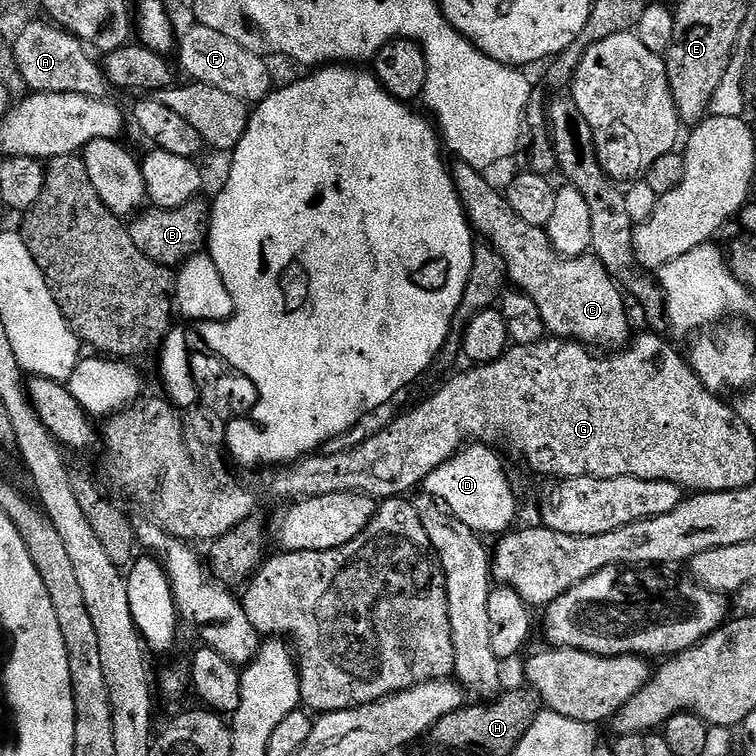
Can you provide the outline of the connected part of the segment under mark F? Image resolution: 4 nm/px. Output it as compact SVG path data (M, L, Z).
M193 23L191 27L178 36L180 64L189 81L215 86L250 106L260 103L273 91L270 70L259 53L234 42L218 30L210 30L210 26Z

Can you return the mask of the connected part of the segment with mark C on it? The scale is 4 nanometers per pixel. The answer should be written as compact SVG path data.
M459 162L451 165L450 175L454 190L460 195L463 215L467 216L468 223L500 256L506 265L506 276L511 287L518 292L525 292L534 300L534 306L542 314L545 329L553 337L561 340L575 340L577 344L595 346L600 350L620 350L633 339L634 331L628 325L628 312L624 309L625 293L621 285L612 279L612 275L602 266L597 256L585 254L582 256L566 257L552 249L552 243L544 228L530 226L530 222L522 222L518 214L510 206L507 195L500 192L487 180L487 175L481 174L478 169L469 164Z

